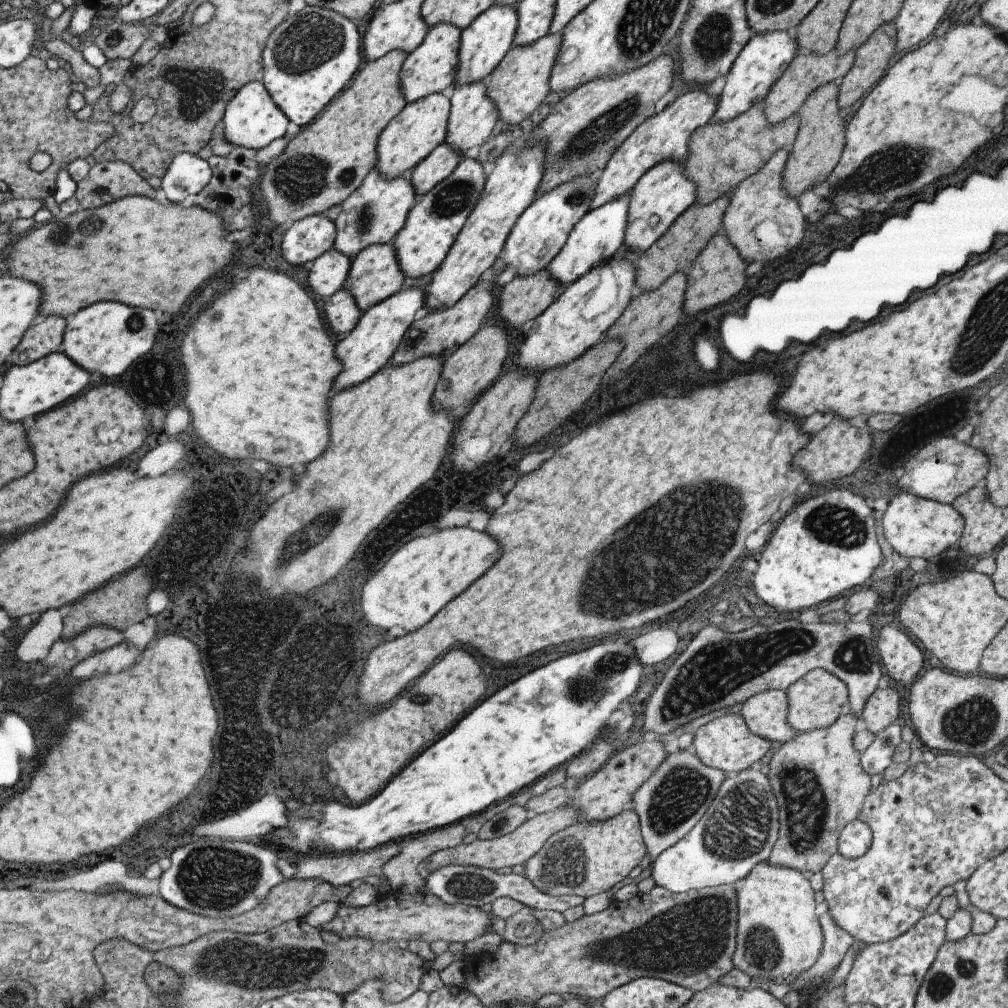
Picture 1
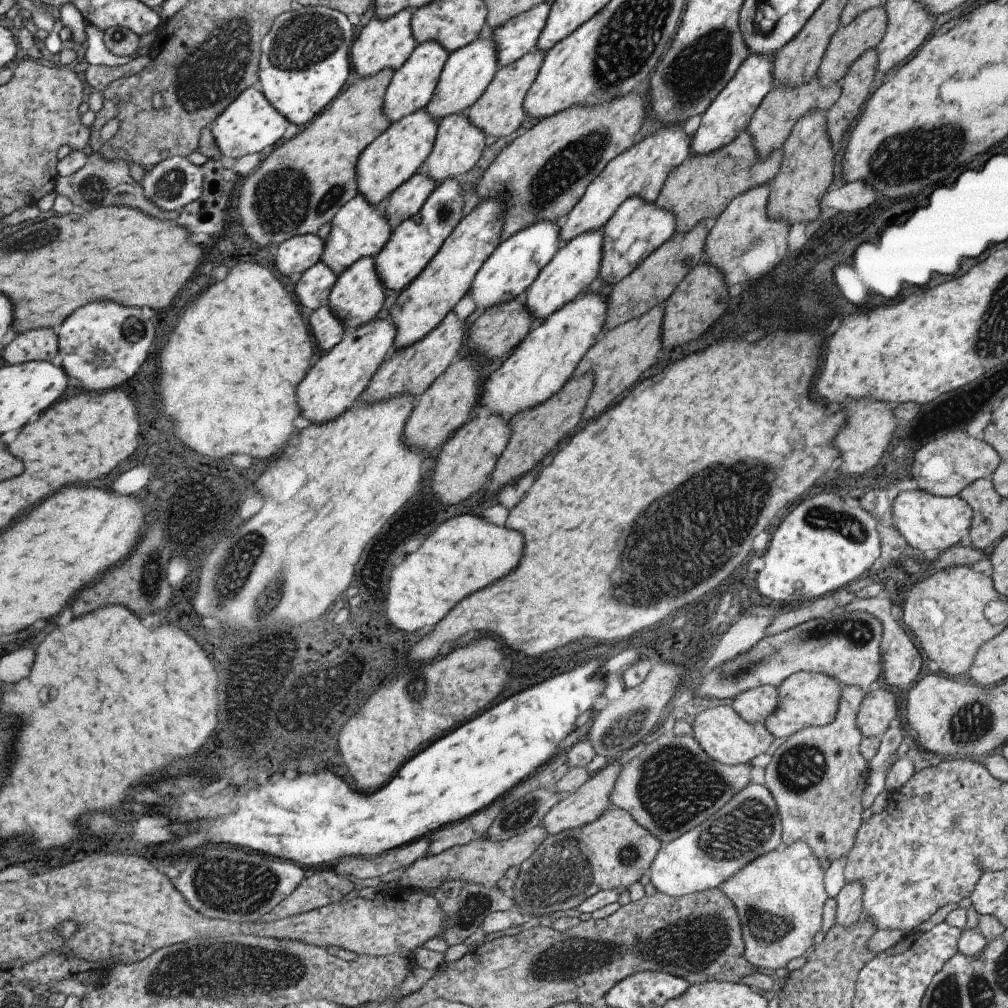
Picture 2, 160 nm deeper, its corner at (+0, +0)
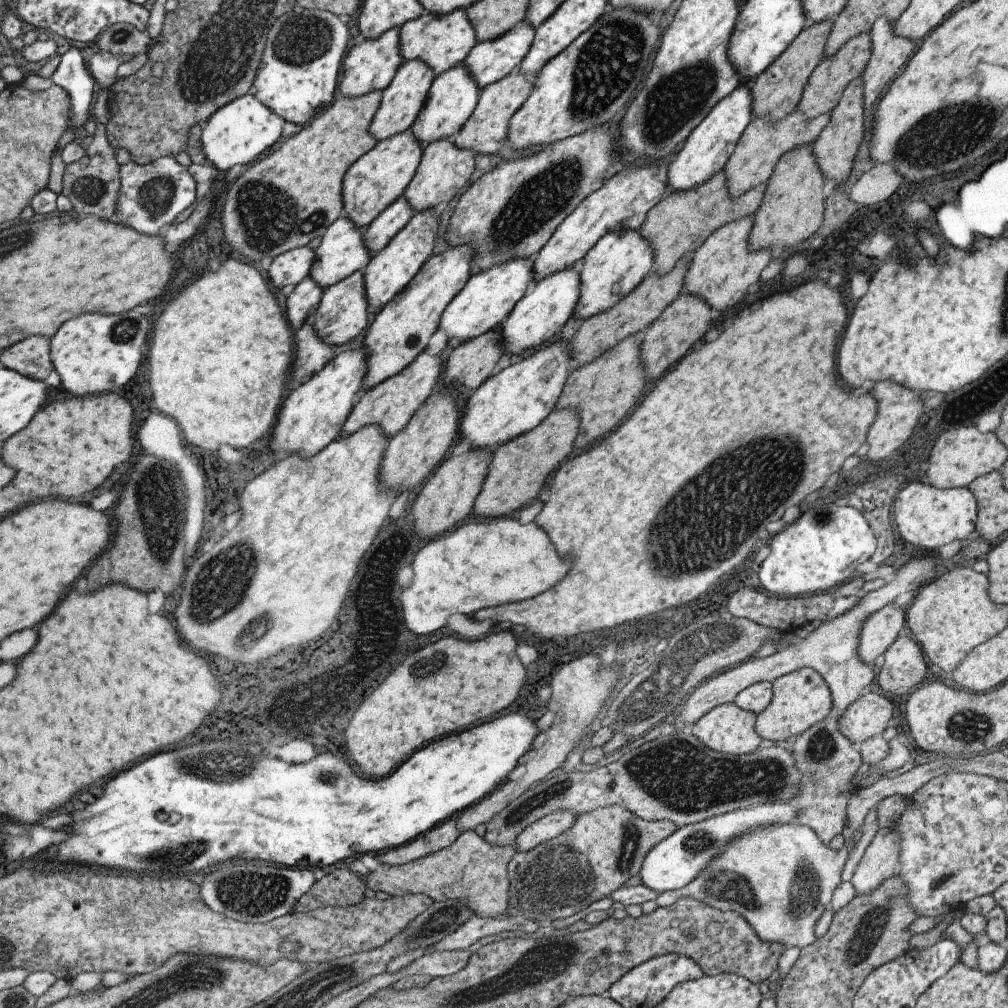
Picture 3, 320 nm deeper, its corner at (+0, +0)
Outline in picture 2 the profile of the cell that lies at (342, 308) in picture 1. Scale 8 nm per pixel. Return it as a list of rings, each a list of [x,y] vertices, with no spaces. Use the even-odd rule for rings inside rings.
[[[326,302],[312,310],[307,320],[318,354],[322,354],[322,351],[329,351],[341,340],[343,326],[333,316]]]

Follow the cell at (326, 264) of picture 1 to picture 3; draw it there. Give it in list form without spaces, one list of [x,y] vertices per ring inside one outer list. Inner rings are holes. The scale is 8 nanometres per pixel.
[[[307,276],[286,292],[285,315],[289,326],[293,327],[291,332],[313,316],[322,290]]]

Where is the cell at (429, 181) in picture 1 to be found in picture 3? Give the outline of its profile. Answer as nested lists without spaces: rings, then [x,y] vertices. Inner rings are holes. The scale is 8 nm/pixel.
[[[402,196],[386,206],[363,230],[362,243],[368,256],[383,250],[404,224],[413,216],[413,210]]]

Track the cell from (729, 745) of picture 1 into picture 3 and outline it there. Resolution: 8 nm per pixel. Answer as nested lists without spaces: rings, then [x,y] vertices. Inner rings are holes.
[[[733,701],[717,705],[701,715],[689,728],[689,732],[705,747],[735,756],[755,752],[762,738],[757,736],[754,729],[756,714],[754,712],[740,709]]]

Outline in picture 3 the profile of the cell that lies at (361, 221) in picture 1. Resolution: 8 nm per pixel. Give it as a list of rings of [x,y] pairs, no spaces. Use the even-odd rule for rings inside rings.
[[[343,216],[334,220],[323,233],[319,246],[314,250],[314,259],[311,263],[311,268],[309,269],[309,278],[314,280],[314,283],[319,286],[319,288],[324,289],[342,281],[347,278],[352,272],[361,271],[363,267],[367,264],[369,258],[368,251],[366,250],[366,245],[362,243],[363,231],[356,229],[354,224]]]

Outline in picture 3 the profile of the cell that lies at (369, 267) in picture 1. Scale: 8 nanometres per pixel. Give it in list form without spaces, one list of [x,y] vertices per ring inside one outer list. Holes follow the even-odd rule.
[[[361,271],[352,272],[342,281],[322,290],[318,306],[310,318],[314,333],[327,346],[341,346],[351,338],[355,338],[366,327],[366,307],[366,298],[362,288],[362,273]]]

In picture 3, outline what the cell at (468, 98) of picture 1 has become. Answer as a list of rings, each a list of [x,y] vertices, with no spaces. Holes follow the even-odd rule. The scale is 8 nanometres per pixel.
[[[449,137],[426,145],[422,150],[413,178],[411,178],[409,184],[407,184],[402,192],[402,197],[406,199],[406,203],[413,210],[413,214],[433,209],[437,205],[445,206],[447,202],[449,202],[449,200],[451,200],[451,198],[453,198],[461,188],[463,188],[463,184],[465,184],[473,174],[474,160],[474,152],[467,149],[459,149],[453,144],[453,142],[451,142]]]

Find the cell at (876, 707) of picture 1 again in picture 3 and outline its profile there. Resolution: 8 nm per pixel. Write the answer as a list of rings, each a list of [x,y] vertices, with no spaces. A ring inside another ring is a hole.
[[[875,692],[861,695],[842,712],[838,720],[839,734],[857,746],[868,738],[881,735],[891,714],[893,706],[887,698]]]

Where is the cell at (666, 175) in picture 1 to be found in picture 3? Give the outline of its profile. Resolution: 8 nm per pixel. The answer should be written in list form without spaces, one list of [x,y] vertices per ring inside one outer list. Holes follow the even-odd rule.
[[[634,229],[604,234],[579,262],[580,290],[572,310],[574,318],[588,319],[627,296],[653,270],[653,251],[642,234]]]

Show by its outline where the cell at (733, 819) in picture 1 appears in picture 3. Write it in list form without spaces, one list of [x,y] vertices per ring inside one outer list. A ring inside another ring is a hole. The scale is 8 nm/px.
[[[767,802],[679,827],[645,853],[639,878],[643,885],[656,893],[678,890],[691,882],[699,872],[706,870],[710,860],[726,847],[727,841],[762,826],[795,822],[797,810],[789,803]]]

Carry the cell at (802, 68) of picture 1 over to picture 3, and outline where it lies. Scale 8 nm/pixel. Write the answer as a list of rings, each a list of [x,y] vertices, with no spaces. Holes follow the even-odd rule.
[[[794,110],[776,123],[771,123],[768,117],[753,118],[744,128],[733,152],[724,164],[724,179],[728,195],[734,199],[758,184],[766,183],[779,157],[791,149],[810,146],[827,124],[829,117],[830,113],[821,113],[818,117],[807,121],[801,113]]]

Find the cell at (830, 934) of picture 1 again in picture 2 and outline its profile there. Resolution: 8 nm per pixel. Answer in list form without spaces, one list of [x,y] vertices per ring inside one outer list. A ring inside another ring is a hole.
[[[859,881],[845,883],[839,893],[835,896],[837,911],[835,923],[848,927],[861,918],[862,894],[864,888]]]

